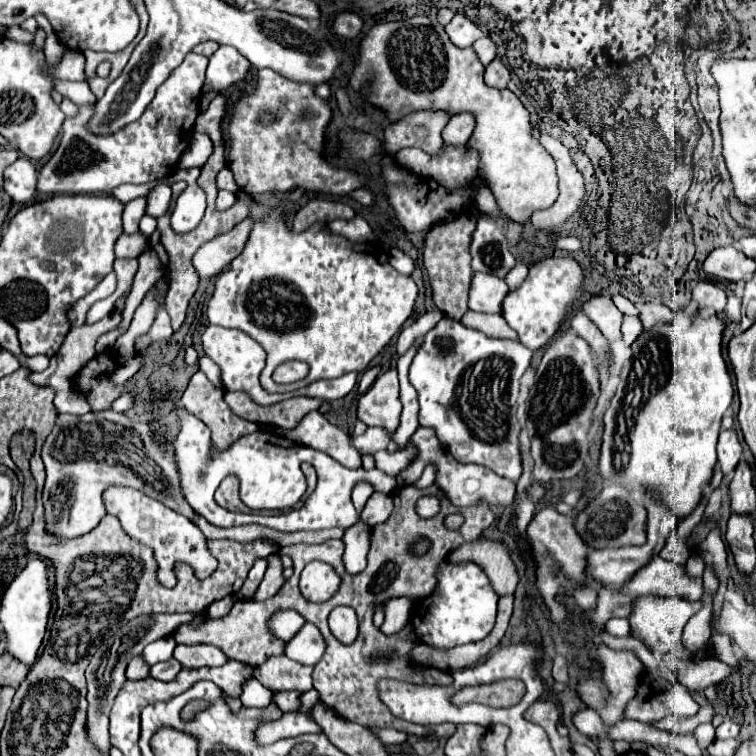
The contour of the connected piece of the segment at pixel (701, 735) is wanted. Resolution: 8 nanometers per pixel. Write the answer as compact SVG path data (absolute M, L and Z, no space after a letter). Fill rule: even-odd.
M704 723L704 725L700 725L700 727L694 731L694 735L698 737L700 747L706 749L706 747L714 741L714 727L712 727L710 723Z

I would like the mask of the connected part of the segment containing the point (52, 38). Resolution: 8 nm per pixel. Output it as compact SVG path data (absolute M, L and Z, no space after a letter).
M36 15L36 21L40 23L40 27L46 32L47 39L44 44L44 54L46 59L50 66L56 66L63 56L65 47L60 43L59 39L56 39L58 36L52 31L52 26L46 21L44 15Z

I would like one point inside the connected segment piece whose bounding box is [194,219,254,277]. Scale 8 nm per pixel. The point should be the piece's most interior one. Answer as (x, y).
(210, 259)

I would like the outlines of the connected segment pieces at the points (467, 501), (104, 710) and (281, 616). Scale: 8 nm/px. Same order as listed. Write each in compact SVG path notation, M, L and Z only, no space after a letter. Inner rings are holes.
M418 427L418 431L412 435L410 439L420 455L414 463L410 463L410 467L406 467L406 471L402 471L396 479L398 479L398 485L410 485L414 481L420 479L422 475L422 469L428 465L428 463L436 463L438 467L438 477L436 477L436 485L448 495L448 499L456 505L456 507L466 507L466 505L474 505L478 501L486 501L488 505L512 505L512 499L514 499L514 493L516 493L516 483L514 481L508 481L508 479L502 479L498 477L494 471L482 467L482 465L466 465L466 463L458 463L442 445L434 443L436 441L436 431L432 431L430 427Z
M206 611L196 613L150 613L150 615L138 615L136 619L128 621L124 627L120 627L112 637L108 637L94 653L88 669L86 669L86 681L88 681L88 737L90 741L100 747L100 751L108 753L110 741L108 741L108 713L114 703L114 697L118 695L122 683L126 681L126 665L134 655L140 655L148 643L152 643L156 637L168 637L172 635L182 623L200 623ZM198 617L198 619L194 619Z
M282 611L270 619L270 629L274 629L274 635L278 635L278 639L290 641L304 623L306 621L296 611Z

